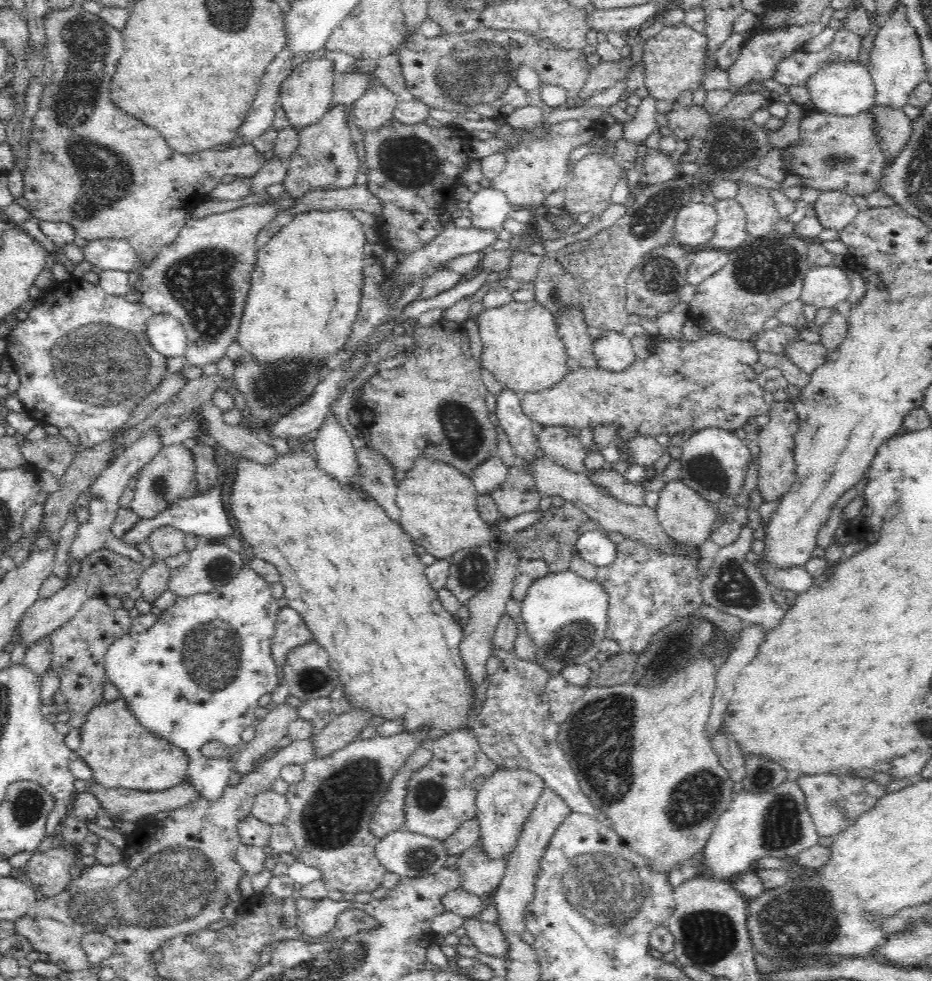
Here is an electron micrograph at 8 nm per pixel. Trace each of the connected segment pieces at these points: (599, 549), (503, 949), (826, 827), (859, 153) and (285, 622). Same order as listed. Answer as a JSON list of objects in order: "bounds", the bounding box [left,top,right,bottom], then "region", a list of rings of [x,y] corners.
[{"bounds":[574,528,617,567],"region":[[[600,528],[581,534],[574,544],[577,556],[596,567],[611,565],[617,557],[617,544]]]},{"bounds":[464,917,509,958],"region":[[[478,917],[465,918],[464,928],[473,944],[482,954],[505,958],[509,950],[509,942],[497,922],[487,922]]]},{"bounds":[797,772,887,837],"region":[[[843,772],[842,774],[822,773],[810,774],[797,779],[805,794],[805,801],[810,817],[818,829],[820,837],[834,837],[850,828],[858,817],[868,812],[887,793],[884,785],[879,785],[872,778],[856,777]]]},{"bounds":[781,108,885,198],"region":[[[815,108],[807,111],[800,122],[800,130],[802,130],[800,140],[790,145],[788,150],[782,149],[781,158],[784,164],[787,164],[787,172],[802,178],[803,186],[814,188],[819,195],[833,190],[842,191],[854,198],[858,198],[860,194],[870,194],[877,190],[885,166],[885,154],[879,147],[872,126],[874,126],[874,119],[870,111],[862,111],[850,116],[830,114]]]},{"bounds":[272,606,313,667],"region":[[[283,606],[277,616],[272,641],[272,656],[278,667],[286,660],[286,652],[313,640],[312,633],[302,615],[293,608]]]}]

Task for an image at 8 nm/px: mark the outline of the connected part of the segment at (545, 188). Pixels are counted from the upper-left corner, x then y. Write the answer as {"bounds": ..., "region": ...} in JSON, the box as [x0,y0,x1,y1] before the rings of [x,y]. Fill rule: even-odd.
{"bounds":[487,119,608,212],"region":[[[568,119],[560,121],[550,126],[550,129],[542,136],[542,138],[526,138],[521,140],[516,148],[506,154],[505,166],[502,172],[496,178],[487,181],[490,188],[502,191],[509,201],[509,204],[520,210],[533,209],[541,212],[544,209],[545,198],[548,194],[552,194],[558,188],[565,187],[569,180],[569,173],[572,168],[569,166],[570,154],[582,146],[588,144],[594,136],[602,136],[608,127],[599,119]]]}

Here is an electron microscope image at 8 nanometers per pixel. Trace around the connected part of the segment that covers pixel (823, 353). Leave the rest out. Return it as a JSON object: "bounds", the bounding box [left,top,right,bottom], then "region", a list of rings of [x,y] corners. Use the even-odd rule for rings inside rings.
{"bounds":[785,339,829,375],"region":[[[801,339],[790,342],[785,349],[786,357],[809,375],[824,364],[829,353],[822,342],[810,344]]]}

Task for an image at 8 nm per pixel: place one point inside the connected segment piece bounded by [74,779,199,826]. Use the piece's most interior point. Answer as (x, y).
(130, 805)

